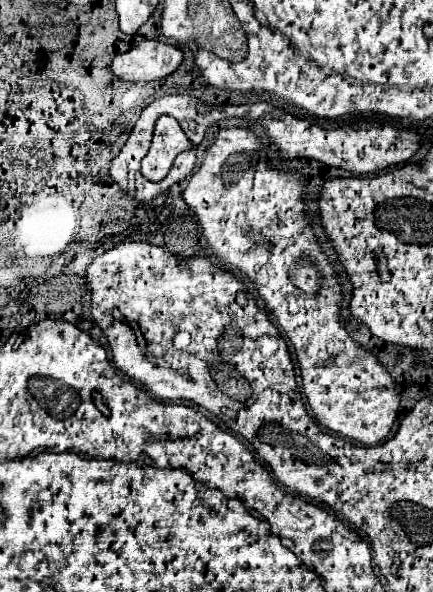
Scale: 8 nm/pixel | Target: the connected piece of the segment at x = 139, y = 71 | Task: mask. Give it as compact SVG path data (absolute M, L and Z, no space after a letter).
M145 40L125 54L117 54L111 68L115 76L127 82L153 82L173 74L183 62L177 46L159 40Z

